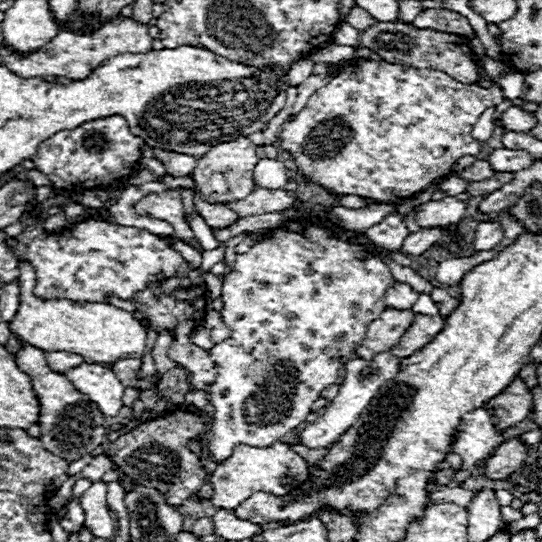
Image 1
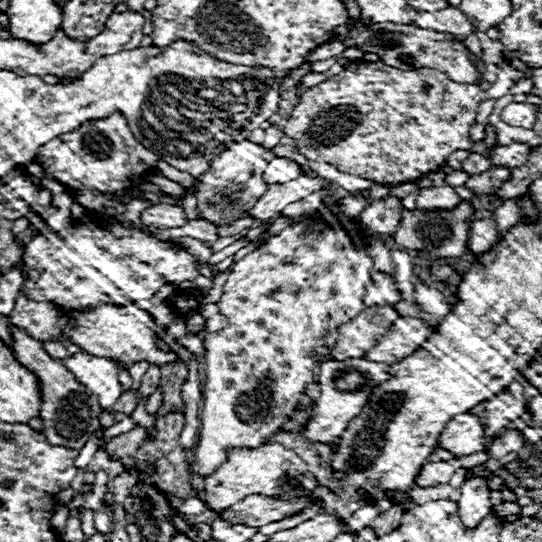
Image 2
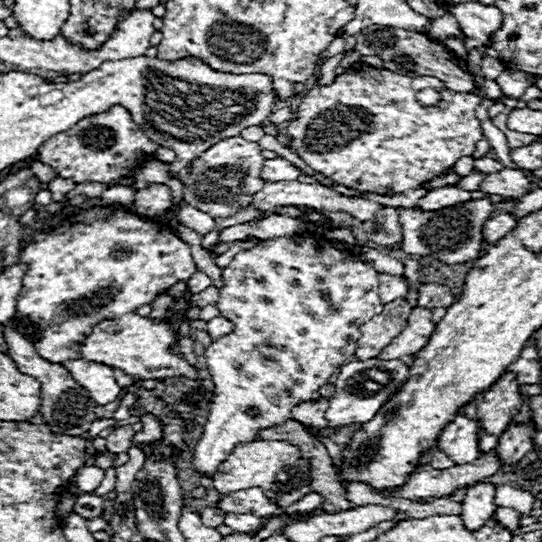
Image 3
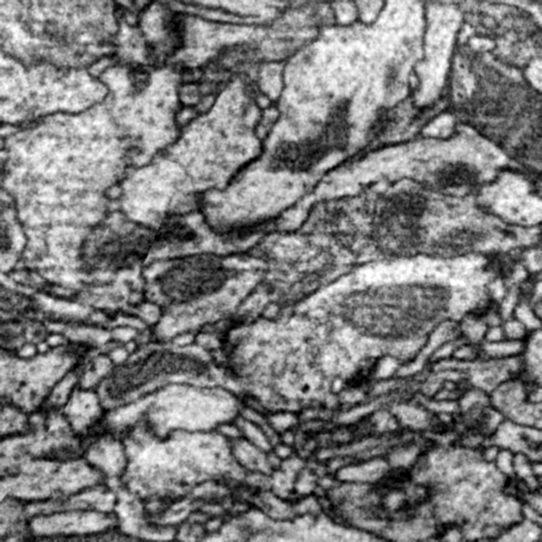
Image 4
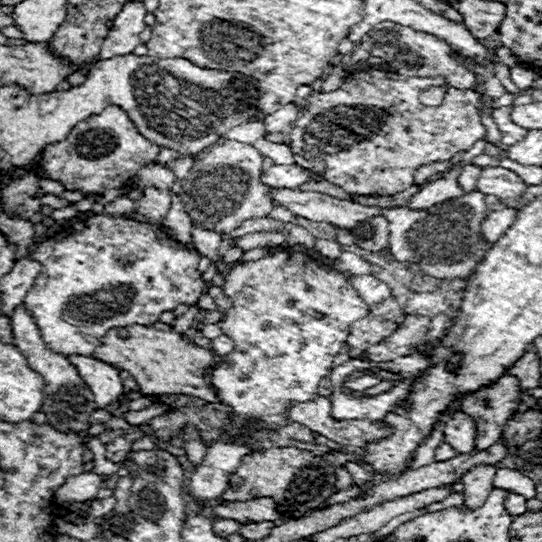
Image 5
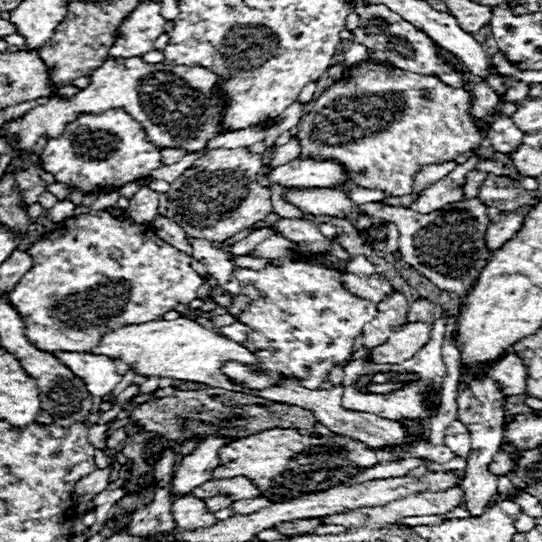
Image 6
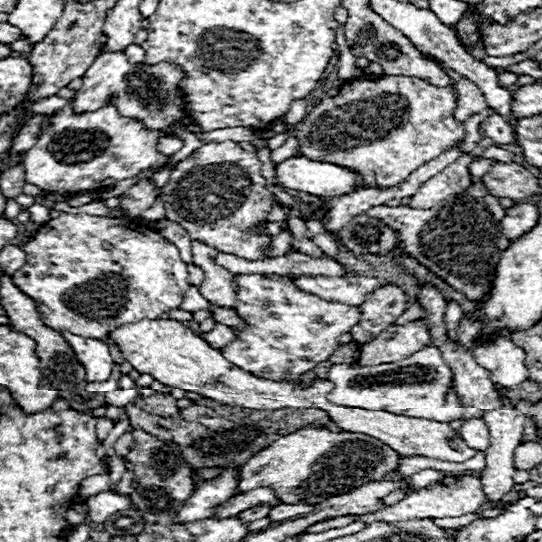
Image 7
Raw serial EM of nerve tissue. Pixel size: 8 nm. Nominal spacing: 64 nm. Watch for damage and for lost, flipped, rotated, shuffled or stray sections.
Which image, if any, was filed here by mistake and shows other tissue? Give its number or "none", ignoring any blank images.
4

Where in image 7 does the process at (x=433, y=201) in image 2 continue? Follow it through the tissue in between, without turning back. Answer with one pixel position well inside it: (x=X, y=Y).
(x=457, y=179)

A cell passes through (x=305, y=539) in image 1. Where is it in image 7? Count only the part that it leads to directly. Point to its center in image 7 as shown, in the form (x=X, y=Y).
(x=451, y=498)

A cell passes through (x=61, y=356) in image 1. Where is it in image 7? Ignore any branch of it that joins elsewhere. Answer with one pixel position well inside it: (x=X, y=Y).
(x=91, y=270)

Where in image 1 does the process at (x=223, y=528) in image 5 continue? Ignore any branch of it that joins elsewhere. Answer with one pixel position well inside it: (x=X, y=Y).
(x=204, y=527)

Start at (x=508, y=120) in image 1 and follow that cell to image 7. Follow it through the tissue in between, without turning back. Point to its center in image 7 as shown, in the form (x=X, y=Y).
(x=531, y=101)

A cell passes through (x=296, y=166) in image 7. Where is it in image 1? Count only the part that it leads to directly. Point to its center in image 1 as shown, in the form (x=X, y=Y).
(x=270, y=174)

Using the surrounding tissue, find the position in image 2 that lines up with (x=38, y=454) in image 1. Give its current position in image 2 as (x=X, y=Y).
(x=40, y=450)

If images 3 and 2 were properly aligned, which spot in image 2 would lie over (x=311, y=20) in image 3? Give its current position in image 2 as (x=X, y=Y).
(x=306, y=20)

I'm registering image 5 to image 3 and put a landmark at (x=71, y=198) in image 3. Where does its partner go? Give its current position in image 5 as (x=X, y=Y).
(x=72, y=208)

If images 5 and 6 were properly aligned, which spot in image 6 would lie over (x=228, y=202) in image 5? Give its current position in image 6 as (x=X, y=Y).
(x=217, y=206)

